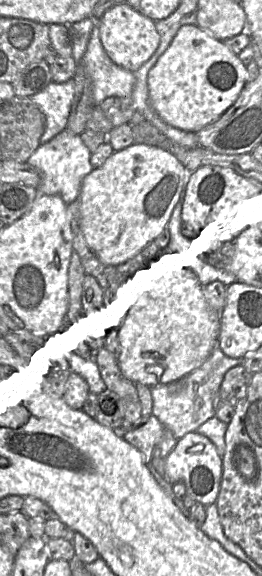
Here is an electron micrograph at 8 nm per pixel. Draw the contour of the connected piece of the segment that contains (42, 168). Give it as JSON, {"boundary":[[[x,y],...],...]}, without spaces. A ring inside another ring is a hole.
{"boundary":[[[67,128],[49,142],[40,145],[27,161],[41,174],[38,193],[59,195],[67,205],[78,200],[84,178],[94,169],[90,163],[91,154],[80,136],[72,134]]]}

